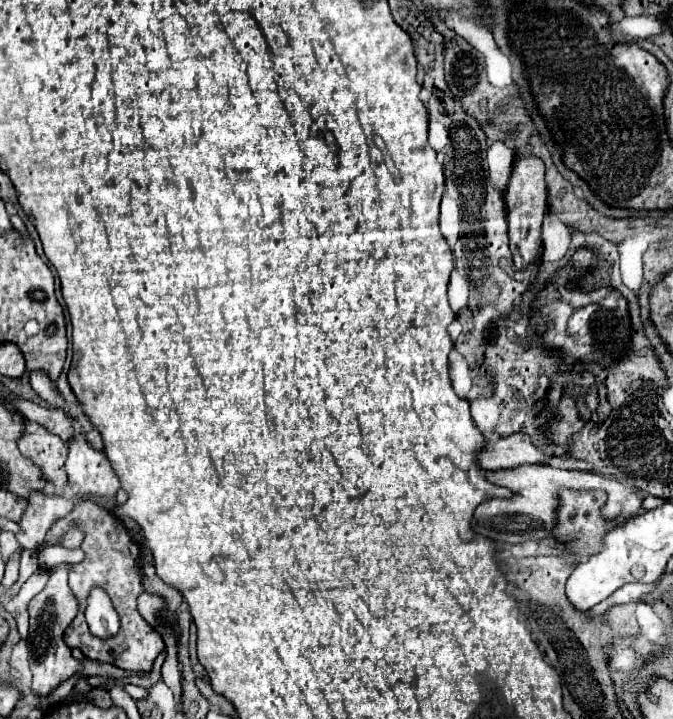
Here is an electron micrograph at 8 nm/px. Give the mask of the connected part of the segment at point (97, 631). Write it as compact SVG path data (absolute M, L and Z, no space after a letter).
M93 587L87 597L87 607L85 607L85 619L93 635L99 639L111 639L119 633L119 617L111 605L109 595L101 587Z

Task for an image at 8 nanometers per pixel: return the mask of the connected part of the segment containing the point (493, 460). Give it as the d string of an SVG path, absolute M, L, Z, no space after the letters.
M515 433L509 437L503 437L497 443L487 445L485 451L481 451L479 465L487 471L501 471L501 469L513 469L525 463L545 463L553 455L547 455L537 445L531 443L529 435Z

